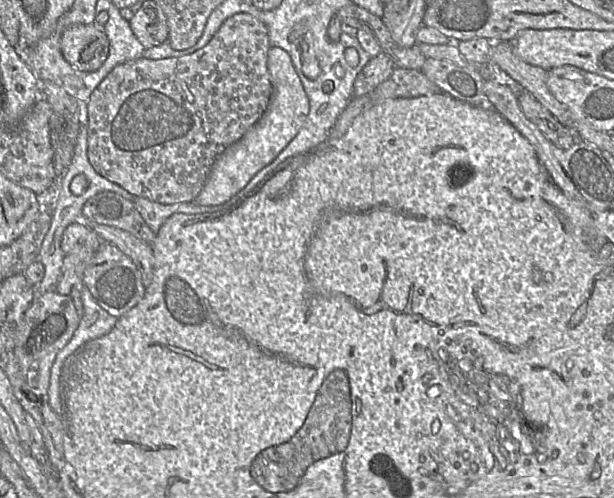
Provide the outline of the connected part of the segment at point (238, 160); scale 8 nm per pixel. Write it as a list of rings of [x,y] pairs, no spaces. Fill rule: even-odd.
[[[271,47],[268,51],[267,67],[273,93],[266,111],[242,138],[216,157],[202,190],[193,200],[196,204],[219,206],[227,203],[243,190],[260,170],[275,160],[305,123],[310,103],[290,55],[279,47]]]

